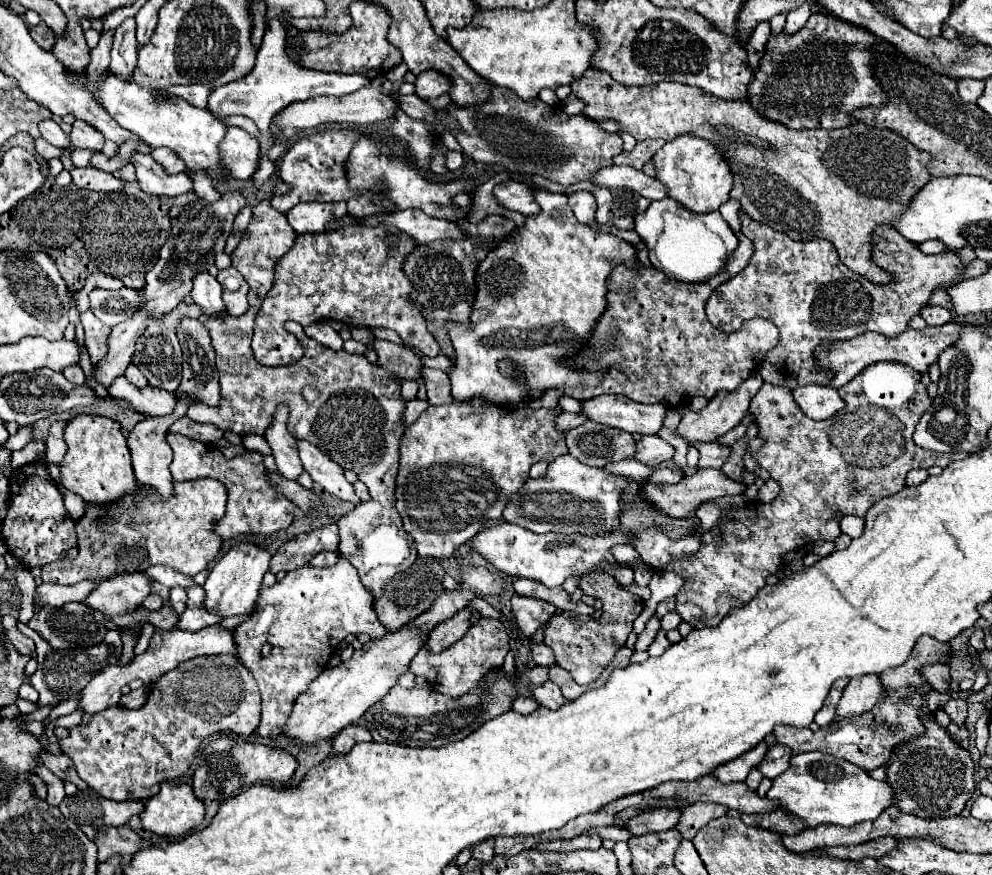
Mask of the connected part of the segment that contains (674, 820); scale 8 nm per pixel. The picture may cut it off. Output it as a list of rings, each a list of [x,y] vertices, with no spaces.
[[[654,808],[628,820],[626,830],[632,836],[640,836],[648,832],[662,832],[662,830],[674,828],[678,824],[678,818],[680,818],[680,810],[676,808]]]

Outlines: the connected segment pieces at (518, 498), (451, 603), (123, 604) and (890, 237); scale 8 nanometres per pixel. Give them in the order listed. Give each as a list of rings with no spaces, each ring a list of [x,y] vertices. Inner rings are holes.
[[[558,456],[550,466],[544,478],[532,480],[520,488],[504,510],[504,520],[532,532],[560,532],[572,534],[580,532],[586,536],[604,534],[618,528],[618,512],[620,512],[620,496],[624,488],[628,488],[628,478],[616,476],[604,468],[594,468],[582,464],[574,456]],[[586,502],[586,504],[580,504]]]
[[[464,566],[462,582],[458,584],[456,592],[444,592],[442,596],[436,598],[430,610],[408,622],[396,632],[386,634],[380,640],[370,640],[366,642],[360,650],[354,652],[354,656],[348,662],[340,662],[336,668],[326,668],[310,686],[308,692],[302,692],[296,698],[296,704],[292,708],[290,718],[286,720],[282,734],[286,734],[290,740],[308,744],[308,746],[318,746],[320,742],[326,742],[334,738],[342,728],[356,724],[362,714],[392,686],[398,684],[398,676],[402,676],[410,664],[410,660],[416,656],[420,646],[424,644],[428,632],[444,622],[446,618],[452,618],[456,612],[460,612],[466,604],[470,604],[472,598],[476,596],[486,596],[486,594],[500,594],[504,590],[504,580],[500,576],[494,576],[486,568],[472,568]]]
[[[142,572],[112,576],[112,580],[102,580],[96,590],[82,602],[92,610],[100,610],[106,618],[124,616],[140,608],[142,600],[150,594],[150,578]]]
[[[740,212],[740,218],[742,234],[752,240],[754,254],[740,274],[712,292],[706,306],[708,320],[726,334],[736,332],[748,318],[760,316],[772,320],[780,330],[780,342],[764,360],[794,374],[800,386],[830,384],[832,380],[832,370],[818,366],[816,348],[830,348],[832,342],[844,342],[870,330],[888,338],[900,336],[908,328],[908,322],[920,314],[936,288],[944,286],[948,290],[964,278],[964,264],[956,252],[946,250],[928,256],[892,226],[880,226],[872,234],[872,260],[894,274],[892,284],[878,286],[846,268],[836,256],[836,248],[824,240],[796,242],[784,232],[750,220],[744,212]]]

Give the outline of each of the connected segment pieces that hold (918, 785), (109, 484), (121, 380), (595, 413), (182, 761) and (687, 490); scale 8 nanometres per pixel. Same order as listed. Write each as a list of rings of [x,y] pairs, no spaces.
[[[934,718],[924,720],[926,734],[900,744],[890,762],[886,764],[888,784],[896,790],[896,806],[902,812],[916,814],[920,818],[946,818],[960,816],[966,802],[974,794],[974,762],[968,750],[960,748]]]
[[[78,414],[66,424],[64,440],[68,444],[68,452],[58,464],[64,488],[80,494],[86,504],[114,504],[116,500],[122,500],[134,492],[136,478],[132,458],[118,422],[102,416]]]
[[[118,376],[108,388],[110,396],[126,402],[126,406],[134,412],[142,412],[148,416],[164,416],[170,414],[176,406],[176,398],[172,392],[166,392],[156,386],[138,388],[130,384],[124,376]]]
[[[602,394],[586,400],[582,412],[594,422],[632,434],[658,434],[666,418],[664,404],[640,404],[616,394]]]
[[[200,656],[182,662],[176,670],[166,672],[156,684],[154,694],[138,710],[112,706],[98,712],[90,724],[68,728],[68,736],[58,740],[62,752],[72,758],[78,776],[88,782],[100,796],[122,800],[148,800],[158,794],[160,784],[184,776],[194,768],[194,758],[200,746],[218,732],[236,732],[238,738],[248,738],[260,724],[260,692],[252,674],[234,656]]]
[[[698,470],[694,476],[690,478],[682,478],[678,484],[666,484],[666,486],[656,486],[654,482],[646,484],[642,490],[642,498],[652,504],[656,510],[672,516],[672,518],[686,518],[690,516],[690,512],[694,512],[700,504],[718,498],[718,496],[732,496],[732,494],[742,494],[746,490],[744,484],[734,482],[730,478],[726,478],[720,470]]]

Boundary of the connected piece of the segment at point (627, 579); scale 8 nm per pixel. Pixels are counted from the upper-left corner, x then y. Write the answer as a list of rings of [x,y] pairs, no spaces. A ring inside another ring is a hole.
[[[616,566],[616,570],[608,570],[608,574],[614,576],[616,580],[620,580],[620,584],[624,584],[624,586],[634,584],[634,572],[628,566],[620,566],[620,568]]]

